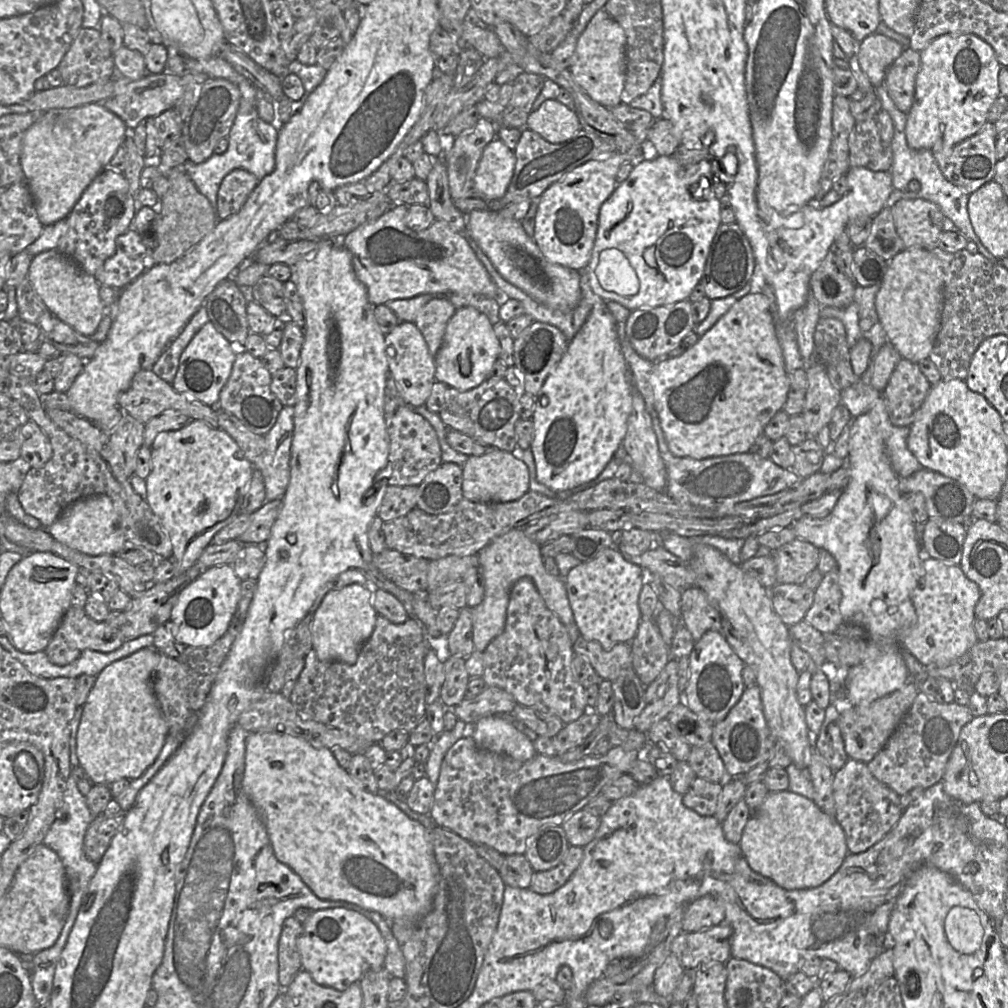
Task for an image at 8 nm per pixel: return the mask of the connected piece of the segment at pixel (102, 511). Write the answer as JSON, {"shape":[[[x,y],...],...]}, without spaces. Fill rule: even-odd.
{"shape":[[[106,494],[76,500],[62,511],[53,524],[44,529],[58,542],[91,556],[117,555],[126,541],[119,516]]]}

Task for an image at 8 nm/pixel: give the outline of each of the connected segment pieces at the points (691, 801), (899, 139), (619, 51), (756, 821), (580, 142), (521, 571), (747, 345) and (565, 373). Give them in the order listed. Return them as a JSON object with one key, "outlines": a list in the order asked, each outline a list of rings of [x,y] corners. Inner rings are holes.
{"outlines":[[[[696,776],[689,790],[683,795],[683,803],[702,816],[714,816],[723,783],[715,783]]],[[[883,83],[875,88],[877,96],[881,100],[882,109],[886,110],[892,118],[894,124],[894,136],[891,141],[891,149],[893,154],[892,167],[890,173],[892,176],[893,187],[900,191],[909,191],[908,184],[911,180],[917,180],[921,188],[917,194],[918,198],[931,201],[938,205],[946,218],[949,218],[957,226],[958,230],[968,239],[973,242],[980,240],[974,232],[968,214],[968,199],[969,194],[964,192],[958,186],[948,181],[942,174],[936,158],[932,151],[928,149],[914,150],[911,149],[906,140],[905,127],[907,121],[907,114],[899,110],[892,99],[889,97],[887,90]]],[[[604,8],[595,13],[579,36],[569,70],[575,82],[596,102],[606,108],[622,103],[620,97],[626,76],[626,36],[623,28]]],[[[789,790],[769,792],[763,803],[752,810],[739,846],[753,871],[786,890],[820,886],[839,869],[846,855],[849,854],[844,831],[835,817],[822,811],[814,800]]],[[[523,128],[521,138],[514,149],[516,157],[514,175],[505,195],[499,199],[491,199],[473,188],[469,196],[455,199],[453,202],[462,213],[468,214],[473,210],[499,211],[525,199],[539,199],[549,186],[576,167],[589,160],[601,159],[615,152],[617,151],[614,145],[582,128],[571,139],[562,143],[550,143],[538,133]]],[[[513,528],[498,536],[479,551],[478,563],[485,581],[485,592],[482,602],[473,608],[472,626],[474,649],[483,652],[489,643],[500,635],[505,627],[507,607],[512,586],[521,578],[529,577],[536,586],[545,605],[565,626],[569,637],[574,641],[580,636],[573,612],[567,597],[563,578],[547,573],[543,557],[540,553],[541,545],[532,541],[524,533],[524,528]]],[[[762,293],[742,297],[681,356],[656,361],[650,384],[662,431],[675,456],[705,459],[750,452],[771,418],[783,410],[790,386],[768,297]]],[[[607,302],[596,303],[585,323],[569,341],[567,350],[535,397],[531,451],[537,480],[553,491],[569,490],[594,480],[623,445],[632,411],[632,374],[618,341],[615,319]]]]}

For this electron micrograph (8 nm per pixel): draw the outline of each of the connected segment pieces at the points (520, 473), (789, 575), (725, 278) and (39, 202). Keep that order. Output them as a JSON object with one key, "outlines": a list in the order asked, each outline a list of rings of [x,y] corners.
{"outlines":[[[[488,448],[481,456],[469,456],[463,465],[462,494],[472,502],[504,503],[521,498],[529,491],[529,472],[523,460],[498,448]]],[[[799,538],[773,552],[777,583],[803,584],[817,568],[820,549]]],[[[737,223],[720,224],[711,242],[700,280],[710,300],[724,298],[742,289],[754,273],[755,261],[750,243]]],[[[102,103],[45,111],[23,137],[21,167],[43,226],[66,219],[85,189],[106,168],[130,130]]]]}

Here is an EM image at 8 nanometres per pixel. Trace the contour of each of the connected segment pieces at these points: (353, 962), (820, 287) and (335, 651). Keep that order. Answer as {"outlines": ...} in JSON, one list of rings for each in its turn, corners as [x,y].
{"outlines":[[[[342,907],[316,910],[302,924],[302,933],[296,941],[301,957],[302,969],[310,974],[319,985],[346,990],[351,984],[359,982],[371,968],[384,967],[387,946],[378,927],[367,917]]],[[[830,249],[810,278],[810,294],[822,307],[847,307],[854,298],[857,284],[840,267],[840,260]]],[[[350,584],[328,592],[312,618],[312,649],[321,661],[354,664],[361,648],[370,638],[377,618],[372,604],[373,587]]]]}

